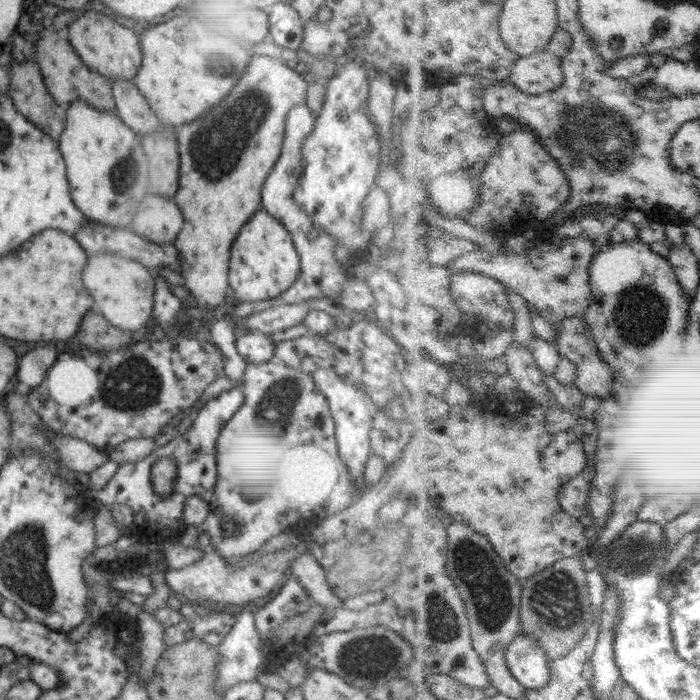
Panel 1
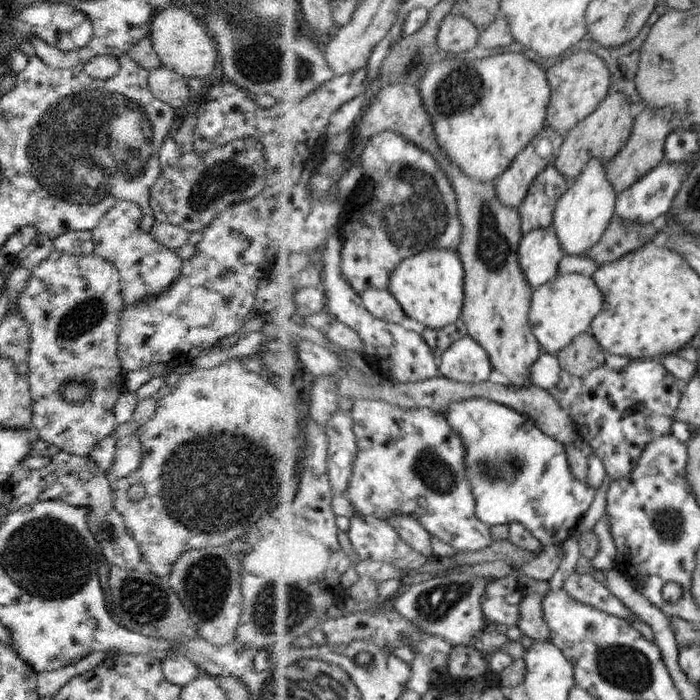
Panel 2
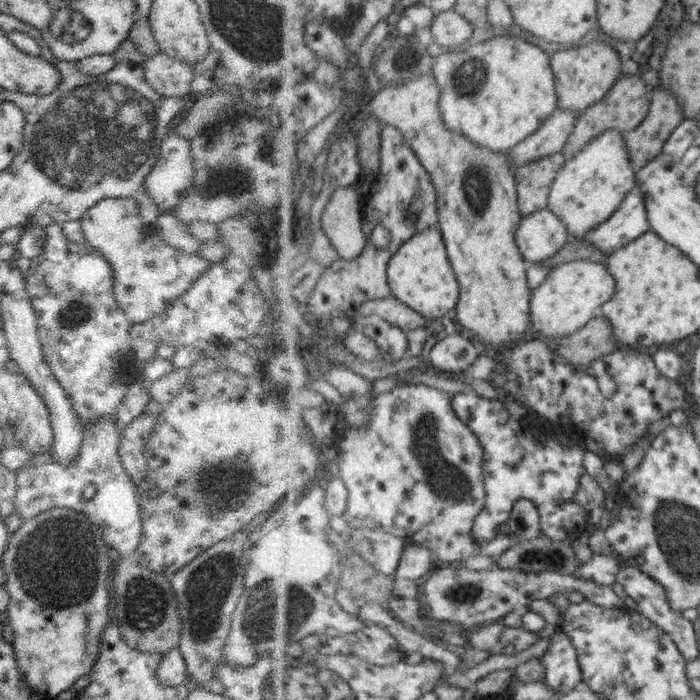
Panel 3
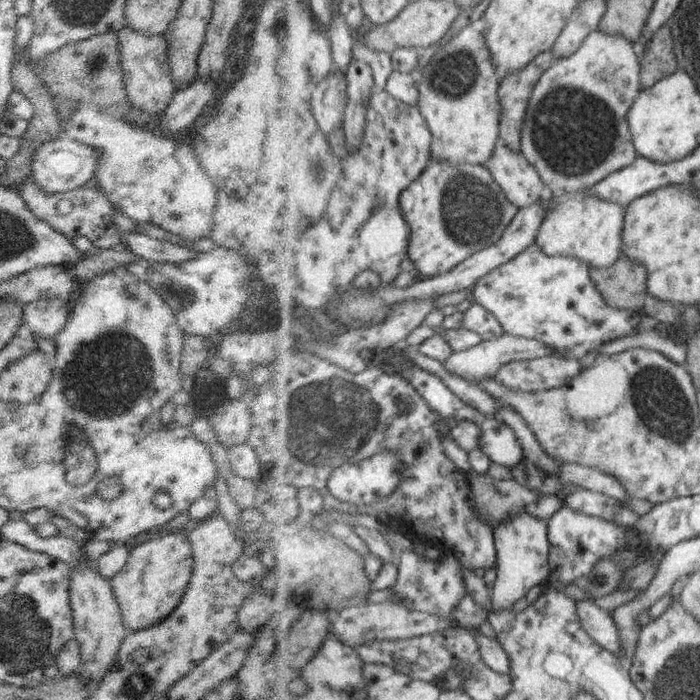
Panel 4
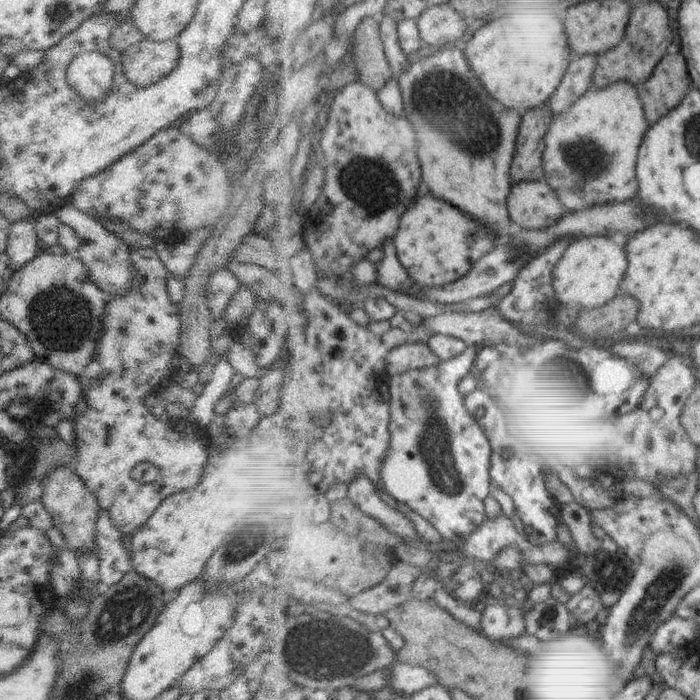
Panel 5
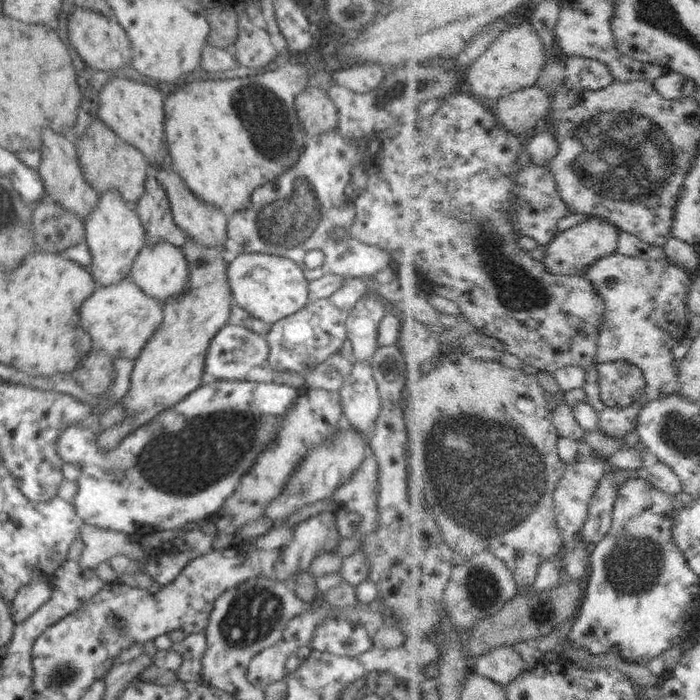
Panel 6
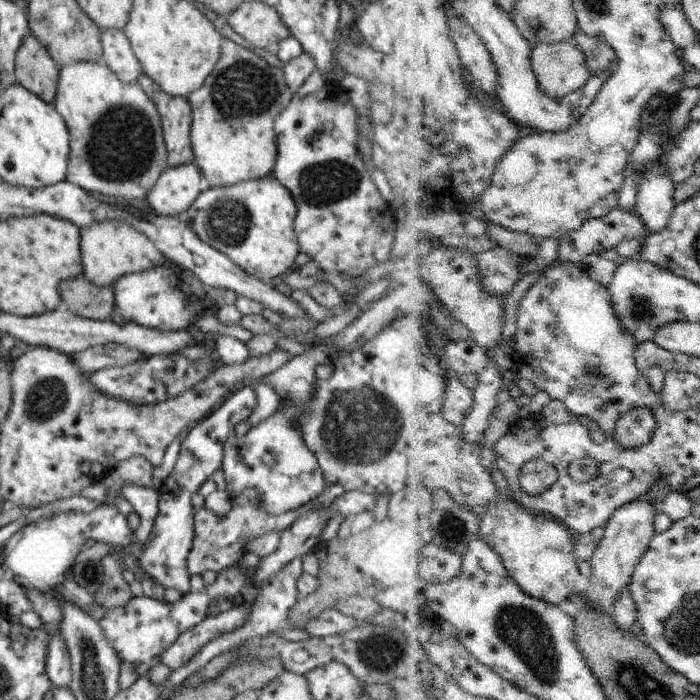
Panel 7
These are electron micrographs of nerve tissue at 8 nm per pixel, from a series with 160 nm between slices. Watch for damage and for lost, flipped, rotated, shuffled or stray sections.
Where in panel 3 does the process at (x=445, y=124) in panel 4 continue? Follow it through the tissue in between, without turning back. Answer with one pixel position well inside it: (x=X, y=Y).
(x=477, y=207)

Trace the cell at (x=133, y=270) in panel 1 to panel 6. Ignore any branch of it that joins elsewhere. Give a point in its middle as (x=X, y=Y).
(x=120, y=319)

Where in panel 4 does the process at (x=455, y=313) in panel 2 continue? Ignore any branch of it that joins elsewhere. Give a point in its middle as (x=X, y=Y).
(x=452, y=214)

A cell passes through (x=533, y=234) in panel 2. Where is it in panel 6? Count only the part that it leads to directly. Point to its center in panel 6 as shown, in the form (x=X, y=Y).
(x=159, y=269)

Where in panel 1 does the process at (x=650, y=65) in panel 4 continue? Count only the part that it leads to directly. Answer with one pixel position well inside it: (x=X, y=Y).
(x=27, y=92)

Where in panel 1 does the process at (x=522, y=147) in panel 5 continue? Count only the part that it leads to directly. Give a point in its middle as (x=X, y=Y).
(x=160, y=149)

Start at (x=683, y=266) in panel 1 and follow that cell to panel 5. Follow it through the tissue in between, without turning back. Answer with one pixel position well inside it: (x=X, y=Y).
(x=21, y=243)

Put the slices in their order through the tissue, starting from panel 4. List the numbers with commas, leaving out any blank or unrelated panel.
4, 7, 5, 1, 3, 2, 6

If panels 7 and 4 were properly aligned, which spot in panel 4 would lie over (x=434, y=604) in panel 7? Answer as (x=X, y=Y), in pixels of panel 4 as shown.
(x=259, y=607)

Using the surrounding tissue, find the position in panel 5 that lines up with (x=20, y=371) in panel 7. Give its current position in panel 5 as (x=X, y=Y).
(x=677, y=371)

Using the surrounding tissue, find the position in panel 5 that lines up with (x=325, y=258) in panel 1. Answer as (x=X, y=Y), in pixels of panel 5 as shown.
(x=369, y=256)

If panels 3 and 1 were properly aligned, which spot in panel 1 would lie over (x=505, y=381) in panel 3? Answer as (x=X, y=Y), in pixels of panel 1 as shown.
(x=192, y=379)

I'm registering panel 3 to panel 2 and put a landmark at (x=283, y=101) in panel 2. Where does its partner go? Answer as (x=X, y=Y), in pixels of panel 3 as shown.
(x=283, y=95)

